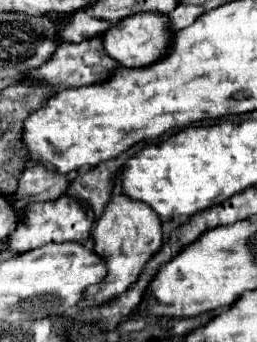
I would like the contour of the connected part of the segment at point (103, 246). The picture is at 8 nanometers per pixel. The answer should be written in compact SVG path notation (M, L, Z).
M121 192L111 194L93 230L93 240L95 240L95 252L107 262L107 276L103 282L89 286L85 298L91 298L95 306L101 306L113 300L115 296L123 294L139 278L149 258L161 248L161 220L143 202L137 202Z

